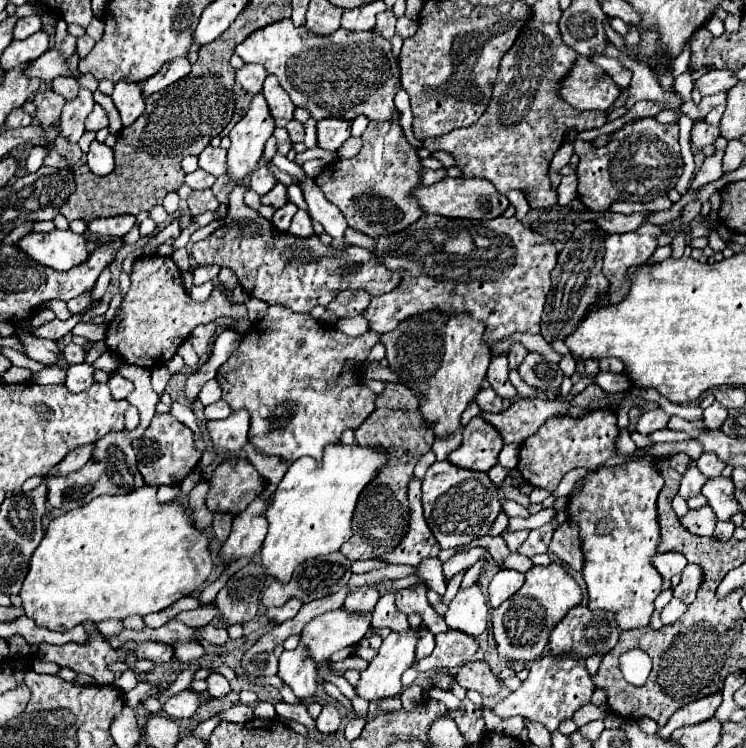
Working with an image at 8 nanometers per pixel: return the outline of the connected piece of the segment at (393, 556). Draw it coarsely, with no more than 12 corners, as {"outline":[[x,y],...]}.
{"outline":[[420,480],[408,486],[410,528],[382,558],[416,566],[436,556],[440,546],[422,514]]}

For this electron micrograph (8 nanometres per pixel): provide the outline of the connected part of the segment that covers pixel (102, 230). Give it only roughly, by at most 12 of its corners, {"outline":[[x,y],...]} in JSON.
{"outline":[[108,216],[92,220],[88,232],[122,238],[136,216]]}

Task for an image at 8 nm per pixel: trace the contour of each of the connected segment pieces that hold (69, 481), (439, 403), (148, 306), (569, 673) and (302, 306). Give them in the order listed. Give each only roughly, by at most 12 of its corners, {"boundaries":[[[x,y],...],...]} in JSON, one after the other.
{"boundaries":[[[132,432],[96,442],[80,470],[48,478],[48,502],[74,510],[144,486]],[[422,312],[380,338],[438,438],[486,378],[484,324]],[[172,258],[134,262],[132,286],[108,324],[108,348],[128,364],[166,364],[198,324],[246,306],[222,286],[192,302]],[[542,654],[498,702],[550,732],[590,702],[594,682],[572,656]],[[230,192],[224,236],[196,264],[228,266],[248,296],[292,312],[336,292],[390,292],[370,250],[292,236]]]}

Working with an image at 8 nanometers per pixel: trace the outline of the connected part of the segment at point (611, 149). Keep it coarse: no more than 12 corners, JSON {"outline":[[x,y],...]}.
{"outline":[[626,124],[576,140],[578,200],[666,196],[684,170],[678,124]]}

